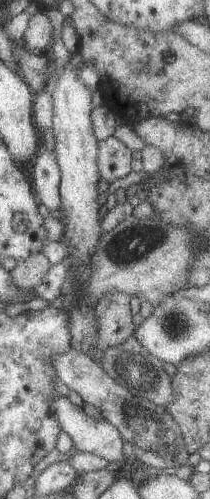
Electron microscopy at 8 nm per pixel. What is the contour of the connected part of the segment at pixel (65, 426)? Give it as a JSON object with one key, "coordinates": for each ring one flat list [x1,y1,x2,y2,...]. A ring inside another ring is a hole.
{"coordinates":[[55,395,51,400,53,414,59,427,70,437,72,454,88,452,103,457,111,467,121,466,124,462,120,432,108,420,98,421,88,417,81,407,72,404,68,398]]}

